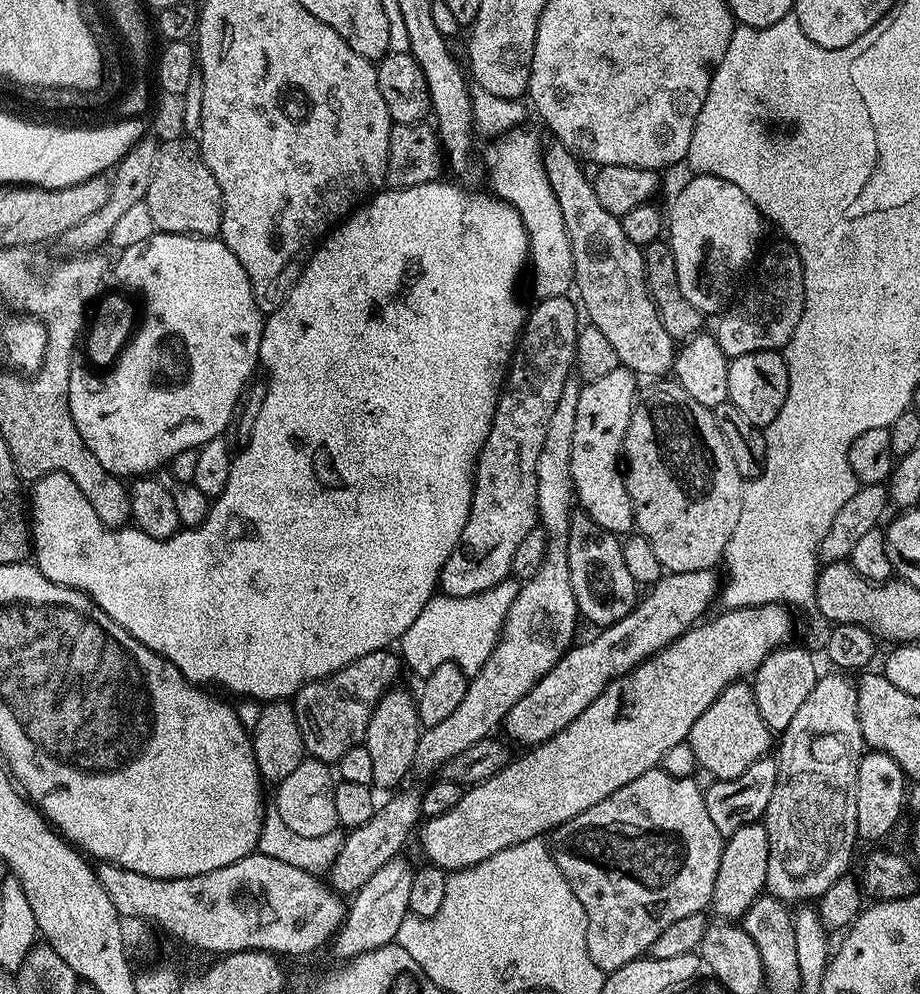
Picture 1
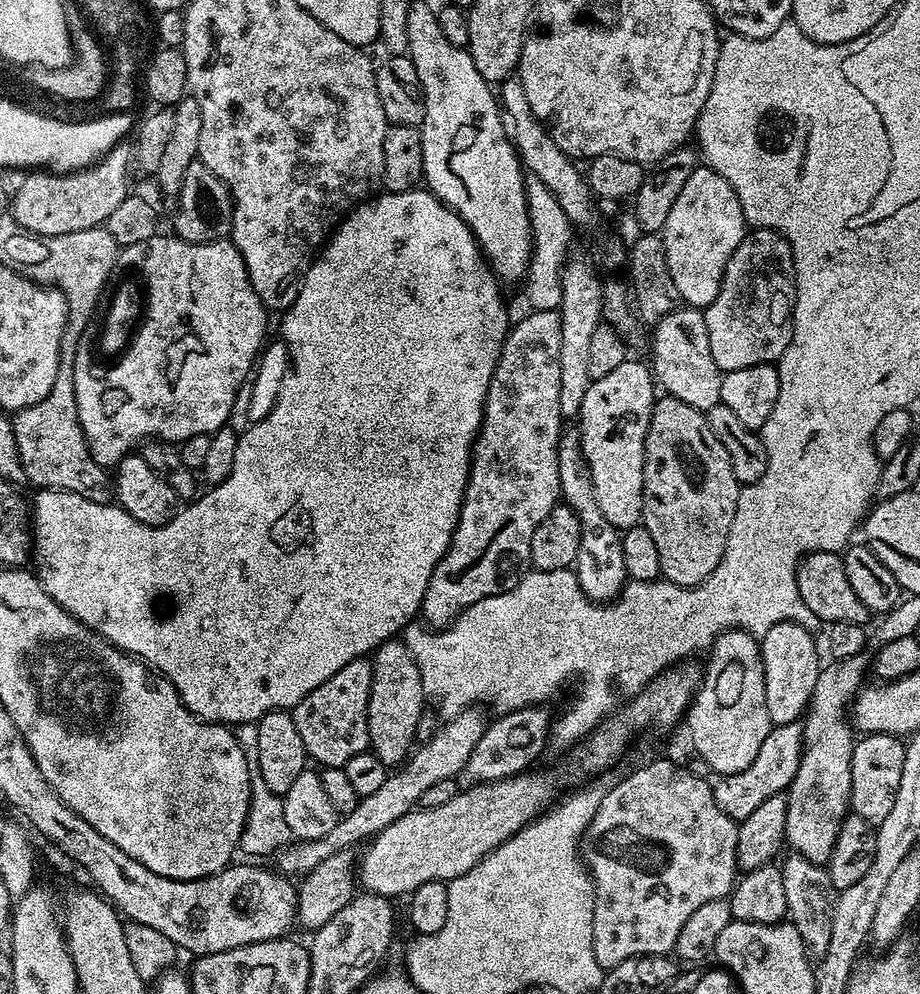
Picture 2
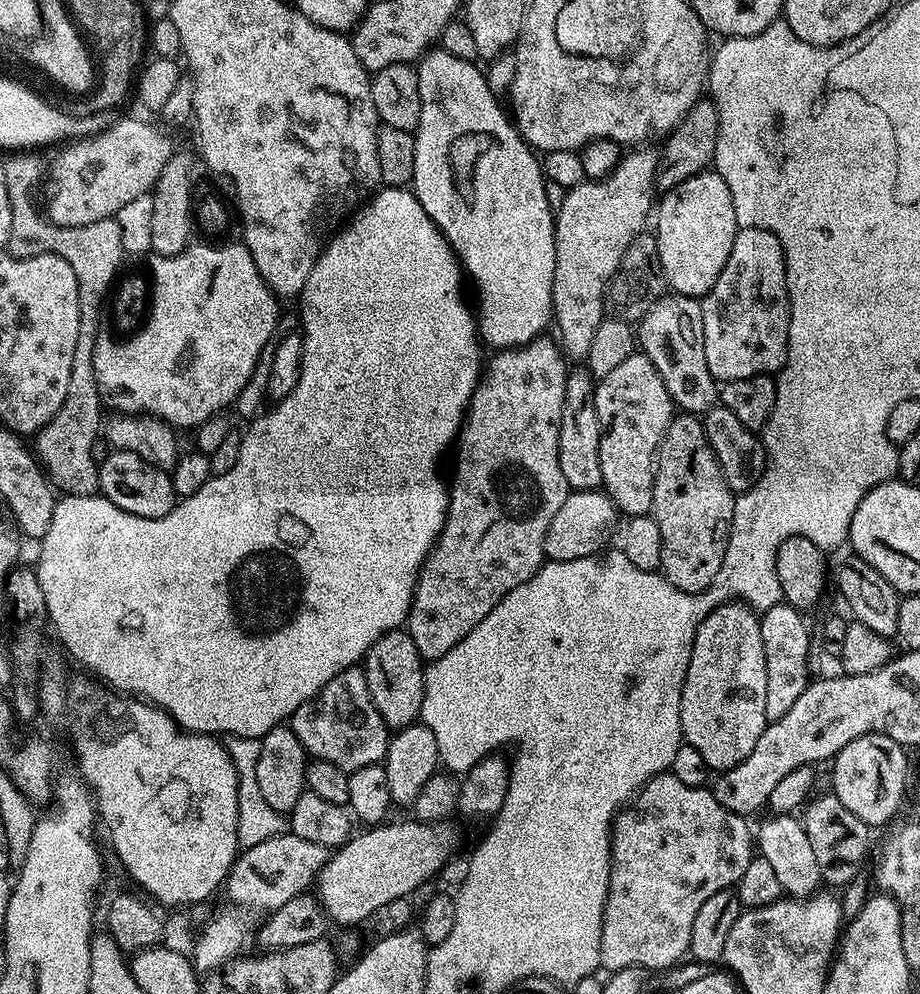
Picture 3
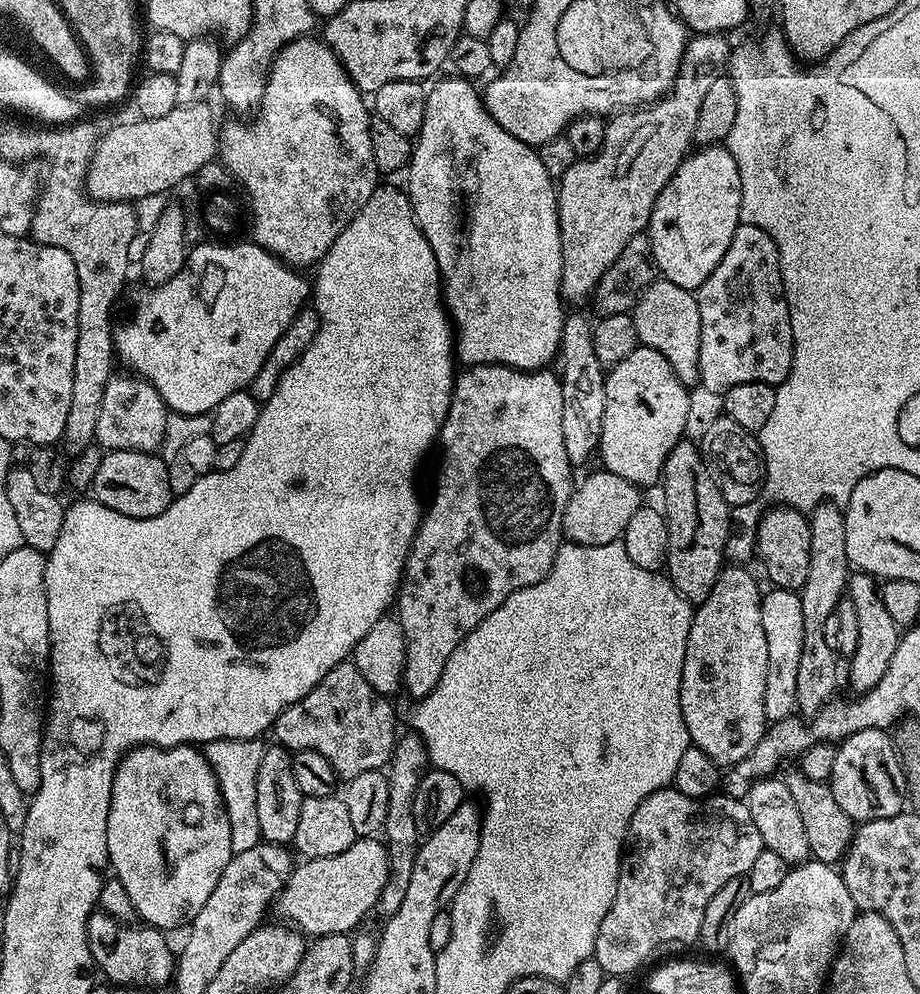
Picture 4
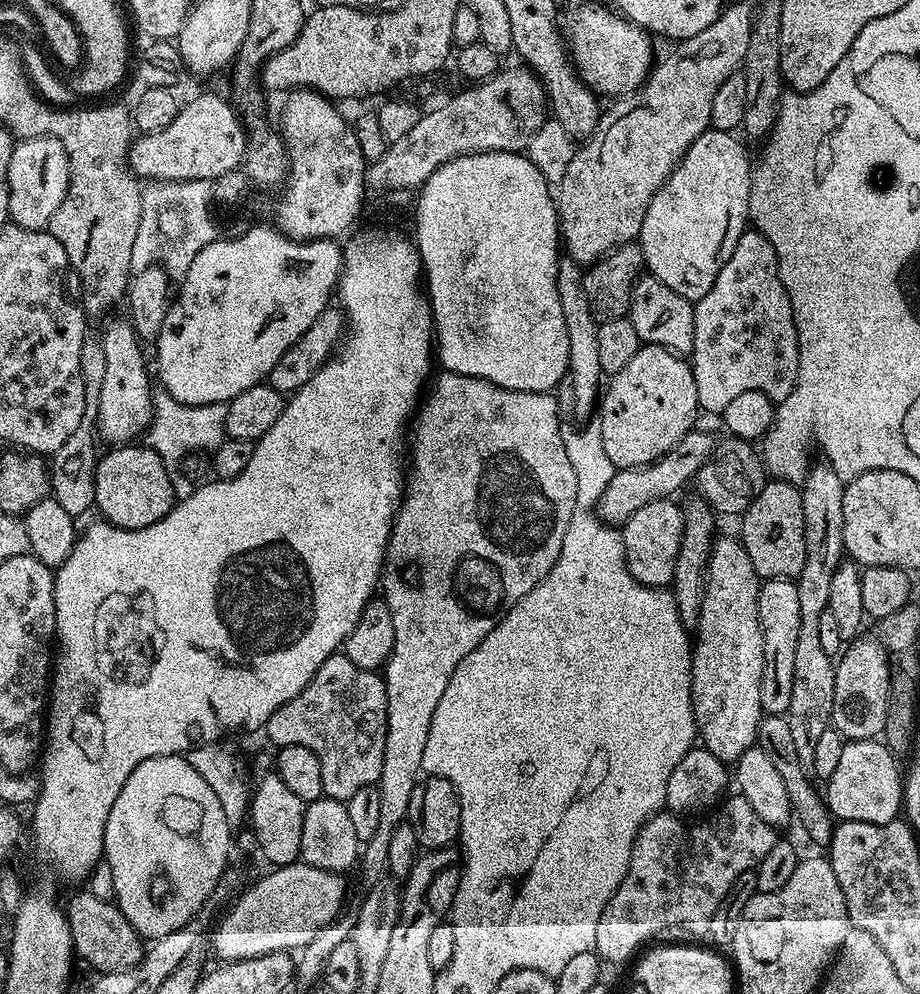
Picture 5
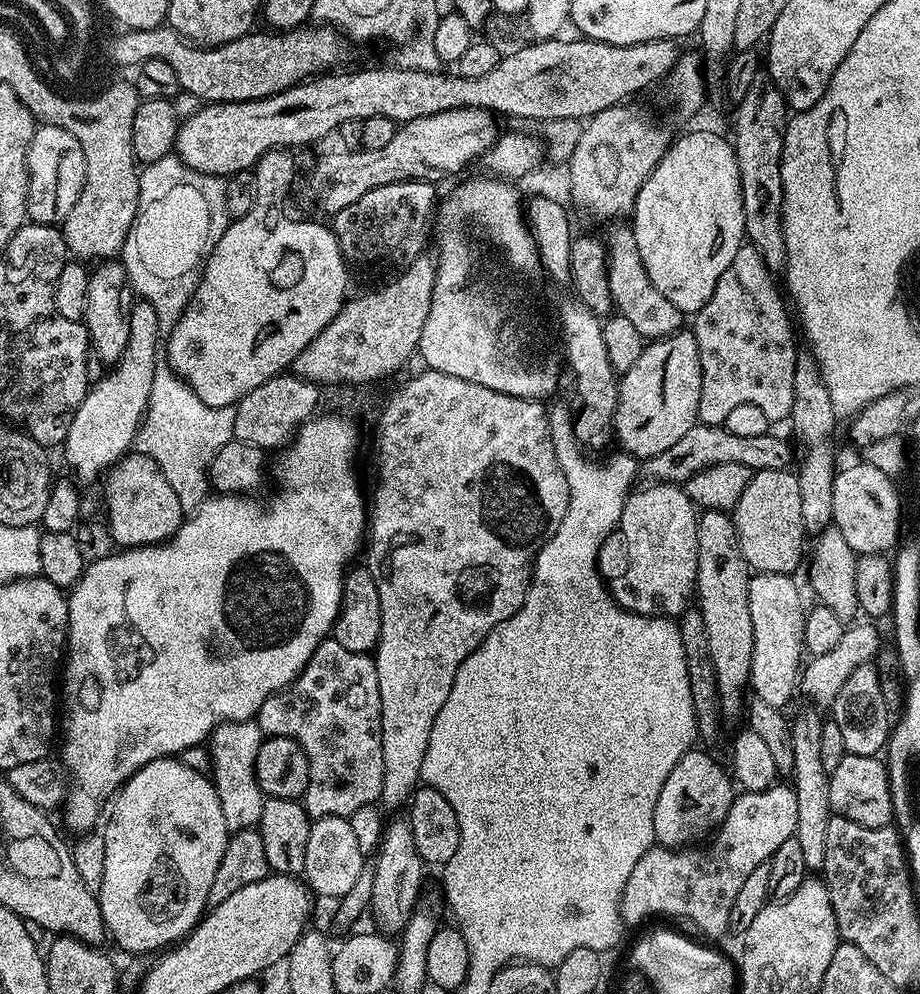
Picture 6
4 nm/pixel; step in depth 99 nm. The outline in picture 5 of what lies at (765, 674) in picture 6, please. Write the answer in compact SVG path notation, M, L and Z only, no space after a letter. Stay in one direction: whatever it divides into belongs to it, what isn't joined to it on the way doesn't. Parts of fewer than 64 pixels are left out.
M764 580L758 594L758 618L762 626L764 665L760 707L769 716L787 713L794 687L794 649L798 643L798 586L795 580Z

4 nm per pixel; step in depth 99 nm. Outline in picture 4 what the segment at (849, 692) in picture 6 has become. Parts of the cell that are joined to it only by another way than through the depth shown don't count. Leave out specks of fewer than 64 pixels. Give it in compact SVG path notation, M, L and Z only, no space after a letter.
M857 571L849 575L846 598L854 606L854 614L858 622L858 642L854 654L846 664L846 684L853 688L853 693L863 694L869 692L878 682L882 682L882 674L890 666L890 658L894 658L894 650L898 650L902 632L890 618L880 597L877 581L866 572Z

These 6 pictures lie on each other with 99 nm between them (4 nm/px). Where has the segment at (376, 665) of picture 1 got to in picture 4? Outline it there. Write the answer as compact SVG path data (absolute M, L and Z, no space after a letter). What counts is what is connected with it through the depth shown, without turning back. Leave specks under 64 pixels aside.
M345 662L334 666L306 698L294 702L272 725L275 743L292 752L314 750L334 766L337 777L346 782L358 774L383 769L392 757L398 739L393 701L380 696L362 678L355 664Z

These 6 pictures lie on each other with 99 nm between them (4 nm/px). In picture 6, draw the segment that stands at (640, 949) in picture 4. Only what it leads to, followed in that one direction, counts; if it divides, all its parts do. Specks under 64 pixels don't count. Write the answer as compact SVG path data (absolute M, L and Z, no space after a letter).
M777 782L762 792L741 791L733 799L720 827L715 829L711 837L712 848L653 846L649 852L642 854L638 866L634 866L634 871L630 874L630 882L626 882L626 890L622 890L621 921L628 925L640 924L651 916L681 916L684 920L693 920L708 936L722 935L724 931L729 931L734 898L738 898L742 882L746 882L746 878L750 878L750 874L754 874L758 866L767 864L778 846L782 846L782 842L795 837L797 826L798 798L787 783Z

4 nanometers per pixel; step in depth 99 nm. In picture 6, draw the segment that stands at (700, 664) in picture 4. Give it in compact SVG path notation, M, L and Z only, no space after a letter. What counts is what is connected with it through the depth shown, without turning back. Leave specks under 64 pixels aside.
M716 508L701 511L698 516L698 574L696 575L695 599L702 618L706 622L706 638L710 662L714 662L716 689L720 695L720 710L725 717L741 715L745 707L744 688L749 687L752 678L752 655L754 654L754 626L750 626L750 598L748 582L750 569L740 553L740 543L736 527L728 512L719 512Z

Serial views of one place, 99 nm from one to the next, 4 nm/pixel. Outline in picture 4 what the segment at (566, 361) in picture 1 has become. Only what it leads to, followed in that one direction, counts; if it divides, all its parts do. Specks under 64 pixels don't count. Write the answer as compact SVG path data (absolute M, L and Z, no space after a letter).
M474 364L463 369L464 373L455 377L452 385L452 401L448 407L448 415L440 425L438 448L444 451L440 460L440 473L436 476L436 493L432 501L426 504L426 511L420 517L420 525L416 527L416 536L412 540L412 549L404 563L404 574L400 577L400 586L394 601L394 615L400 621L402 634L406 638L406 662L404 663L403 691L409 692L413 698L430 694L434 686L438 686L438 678L442 678L442 670L446 666L446 658L454 654L454 650L468 637L476 627L485 620L511 592L522 590L526 586L534 586L534 582L544 580L556 557L556 551L562 543L562 518L566 506L572 497L574 466L566 458L566 445L562 443L562 386L559 375L552 370L523 372L521 368L507 368L501 364Z

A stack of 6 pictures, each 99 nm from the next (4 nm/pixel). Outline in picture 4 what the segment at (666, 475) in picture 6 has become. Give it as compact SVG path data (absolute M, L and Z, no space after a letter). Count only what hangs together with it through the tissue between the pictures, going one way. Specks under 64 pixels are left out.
M607 470L592 472L572 489L572 497L562 518L562 536L569 544L606 546L623 537L630 518L642 506L641 489Z

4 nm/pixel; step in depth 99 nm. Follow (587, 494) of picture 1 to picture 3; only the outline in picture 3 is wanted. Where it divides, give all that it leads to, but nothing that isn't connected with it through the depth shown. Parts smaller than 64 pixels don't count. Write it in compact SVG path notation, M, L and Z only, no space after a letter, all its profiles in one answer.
M633 354L611 374L599 377L594 406L600 423L603 491L625 517L647 516L651 513L654 498L656 452L674 415L670 394L648 357Z

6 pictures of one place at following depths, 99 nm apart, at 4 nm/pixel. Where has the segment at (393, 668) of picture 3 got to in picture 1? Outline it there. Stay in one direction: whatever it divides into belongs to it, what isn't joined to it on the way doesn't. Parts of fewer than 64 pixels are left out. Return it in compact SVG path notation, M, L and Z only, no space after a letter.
M393 686L389 688L388 693L383 696L374 706L374 710L370 714L370 722L366 726L366 734L364 735L363 748L370 750L370 766L374 769L374 778L372 784L377 789L388 788L387 790L396 790L405 783L404 779L408 776L408 771L413 771L416 762L416 751L418 750L418 742L420 741L420 733L422 725L419 722L419 711L416 708L417 697L401 686Z

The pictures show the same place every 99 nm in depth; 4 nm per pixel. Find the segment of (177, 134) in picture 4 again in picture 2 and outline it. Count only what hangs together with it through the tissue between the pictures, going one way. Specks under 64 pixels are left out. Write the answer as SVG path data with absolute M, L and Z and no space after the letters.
M121 142L95 164L76 172L32 170L10 196L10 215L35 236L57 236L99 228L130 194L128 171L134 168L134 152Z

